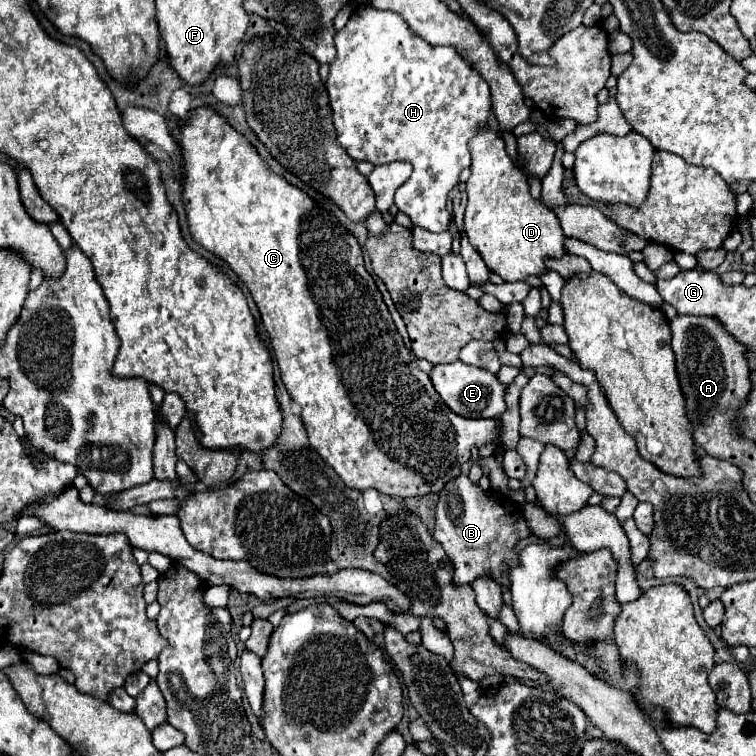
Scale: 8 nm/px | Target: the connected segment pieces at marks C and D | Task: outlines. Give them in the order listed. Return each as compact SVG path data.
M205 107L193 111L191 117L181 125L179 147L181 147L183 161L185 161L183 201L185 201L185 209L187 209L191 235L201 247L211 251L219 259L223 259L233 269L233 273L245 283L249 293L253 295L257 309L261 313L261 319L263 319L263 327L273 345L275 359L281 369L281 379L283 379L291 399L301 407L301 419L305 423L311 447L323 457L325 463L329 463L335 469L335 473L351 489L359 489L359 491L377 489L379 493L385 493L389 497L421 497L421 495L429 495L429 493L439 493L447 481L459 477L461 465L465 461L469 461L469 451L481 447L483 443L487 443L489 439L495 439L495 435L501 433L501 429L495 425L495 421L493 419L467 419L467 417L455 415L443 403L443 399L435 391L429 375L423 373L417 367L417 363L413 363L413 355L403 345L403 339L395 329L395 323L387 311L387 305L383 303L383 297L381 297L373 277L367 273L367 269L363 265L361 247L359 247L357 239L329 211L321 209L307 193L289 185L281 175L271 173L267 169L267 165L263 163L263 159L259 157L257 149L241 133L237 133L223 117L219 117L215 111L205 109Z
M483 129L469 141L471 151L471 177L467 181L467 209L465 209L465 233L475 251L483 257L485 265L497 273L503 281L525 281L527 277L539 277L547 271L545 259L559 259L565 255L563 249L563 229L553 211L549 211L541 201L535 201L529 193L529 183L525 173L511 161L505 151L503 139L493 129Z

